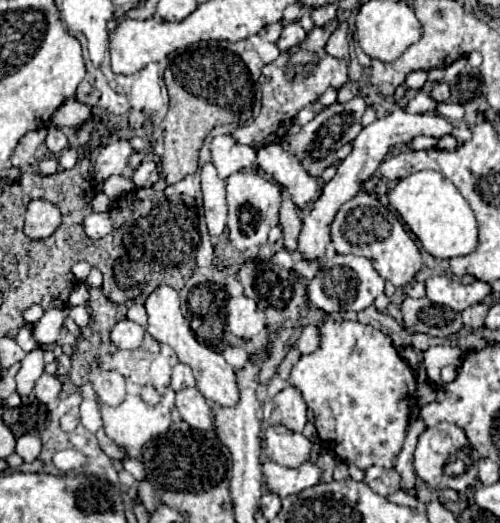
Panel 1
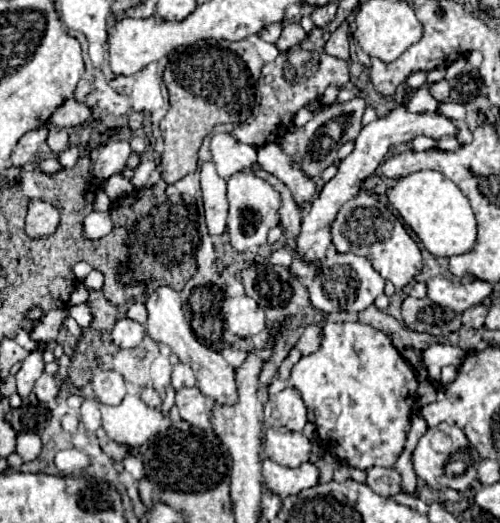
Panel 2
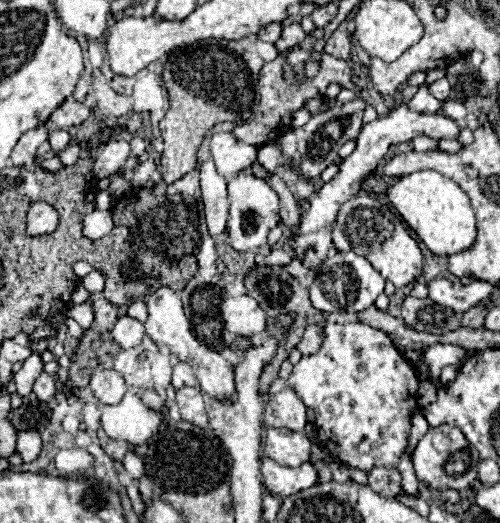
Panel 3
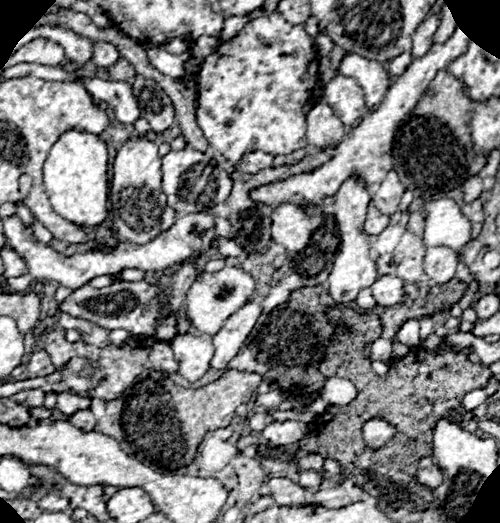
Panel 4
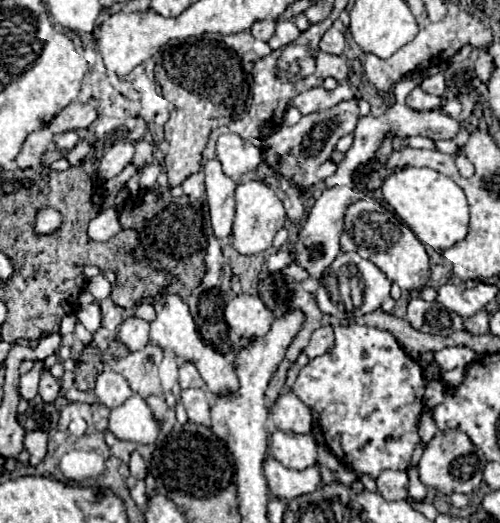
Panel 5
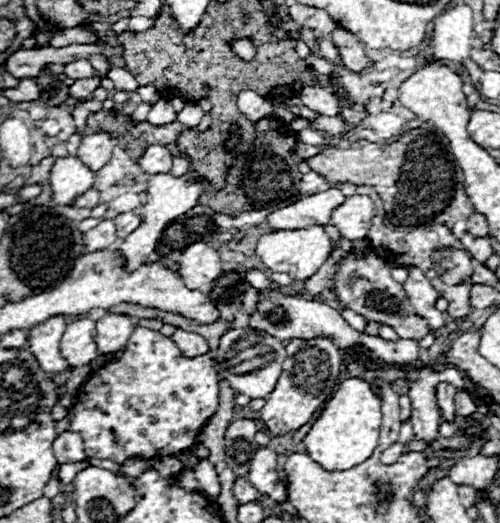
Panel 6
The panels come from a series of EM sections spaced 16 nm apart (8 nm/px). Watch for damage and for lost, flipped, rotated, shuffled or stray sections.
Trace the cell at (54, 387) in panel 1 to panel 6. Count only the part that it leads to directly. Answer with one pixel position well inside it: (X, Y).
(83, 89)

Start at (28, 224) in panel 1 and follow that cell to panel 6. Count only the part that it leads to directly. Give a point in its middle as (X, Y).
(244, 49)

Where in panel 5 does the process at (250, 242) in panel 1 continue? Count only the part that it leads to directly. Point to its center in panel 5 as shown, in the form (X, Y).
(260, 215)

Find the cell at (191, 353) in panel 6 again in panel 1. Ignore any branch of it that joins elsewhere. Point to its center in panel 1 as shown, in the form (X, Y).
(309, 342)

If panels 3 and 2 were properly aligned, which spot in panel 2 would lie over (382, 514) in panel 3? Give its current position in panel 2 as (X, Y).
(382, 514)

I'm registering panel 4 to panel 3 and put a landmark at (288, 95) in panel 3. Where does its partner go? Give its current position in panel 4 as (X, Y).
(111, 361)

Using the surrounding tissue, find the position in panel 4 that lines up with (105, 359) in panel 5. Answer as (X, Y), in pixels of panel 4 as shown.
(426, 291)

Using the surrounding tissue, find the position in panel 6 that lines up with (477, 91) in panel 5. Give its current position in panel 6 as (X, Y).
(468, 449)

